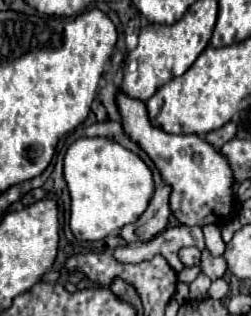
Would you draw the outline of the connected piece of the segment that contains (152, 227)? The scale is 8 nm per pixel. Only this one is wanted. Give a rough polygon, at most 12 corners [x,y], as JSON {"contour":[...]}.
{"contour":[[169,185],[157,187],[149,207],[121,229],[127,243],[149,241],[169,223]]}

